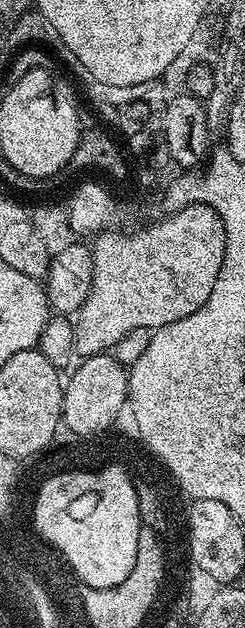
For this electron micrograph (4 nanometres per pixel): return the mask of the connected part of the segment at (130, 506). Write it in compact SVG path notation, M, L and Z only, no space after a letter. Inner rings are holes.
M97 467L93 473L49 480L40 490L38 524L40 532L56 545L64 558L72 562L72 567L78 568L78 572L86 576L88 584L101 584L103 588L116 586L128 578L136 562L136 542L140 538L141 528L140 506L137 504L136 490L126 477L120 476L120 470Z

